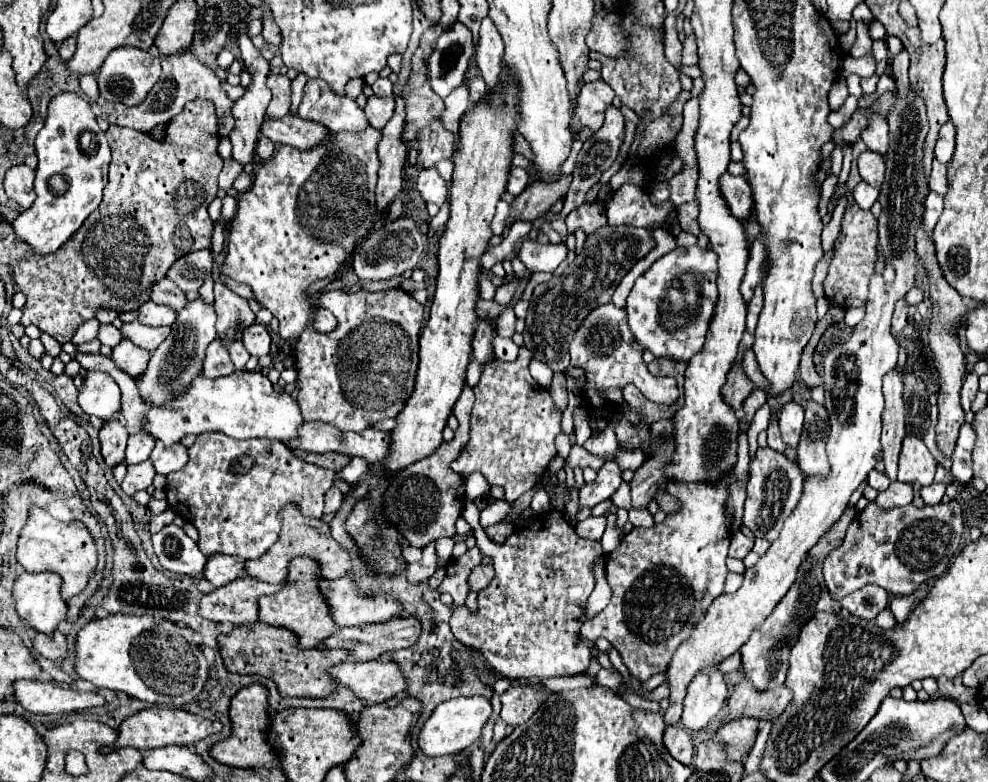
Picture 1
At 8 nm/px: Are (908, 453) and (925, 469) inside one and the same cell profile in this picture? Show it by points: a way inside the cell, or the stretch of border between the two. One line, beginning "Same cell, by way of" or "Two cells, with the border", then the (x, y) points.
Same cell, by way of (913, 465)

